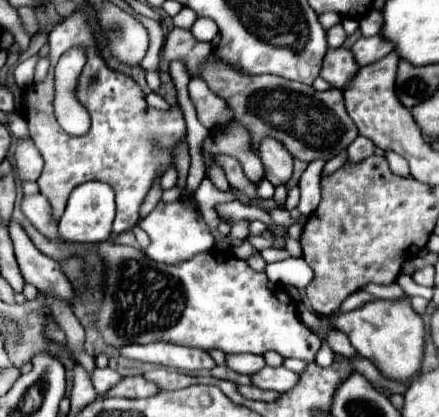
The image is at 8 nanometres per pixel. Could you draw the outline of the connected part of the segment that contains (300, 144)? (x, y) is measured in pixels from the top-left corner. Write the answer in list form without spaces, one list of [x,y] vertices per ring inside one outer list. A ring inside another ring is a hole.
[[[174,27],[168,33],[164,57],[168,61],[184,61],[190,75],[204,75],[208,87],[228,101],[234,111],[234,119],[248,127],[254,149],[264,135],[272,135],[274,139],[280,139],[294,157],[312,163],[316,159],[328,161],[340,155],[358,137],[356,125],[348,117],[338,89],[320,93],[310,85],[280,79],[276,75],[240,75],[238,71],[232,71],[232,67],[224,67],[224,63],[212,63],[212,45],[198,41],[188,29],[180,27]]]

